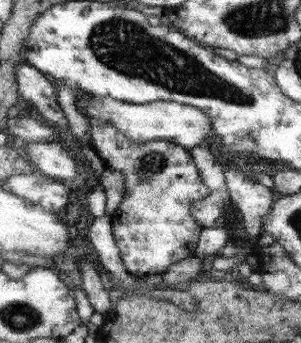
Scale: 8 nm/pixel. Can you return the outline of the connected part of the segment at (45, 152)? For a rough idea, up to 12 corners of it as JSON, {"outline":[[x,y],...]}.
{"outline":[[62,142],[20,144],[39,171],[71,181],[77,165]]}

